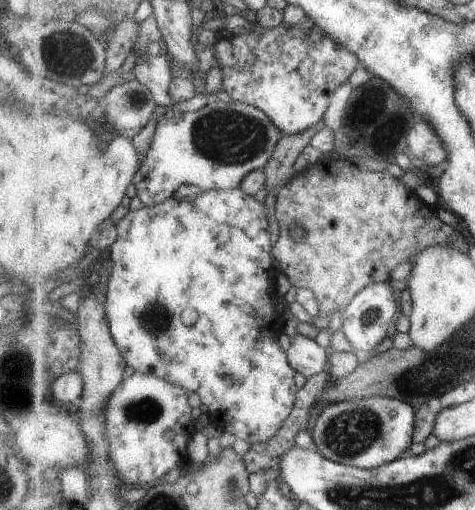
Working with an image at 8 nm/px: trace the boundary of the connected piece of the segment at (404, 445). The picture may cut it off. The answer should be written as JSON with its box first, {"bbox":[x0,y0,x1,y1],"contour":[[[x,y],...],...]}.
{"bbox":[313,396,418,469],"contour":[[[388,396],[330,403],[323,408],[313,429],[315,447],[334,461],[362,469],[378,469],[407,455],[418,429],[417,411],[413,404]]]}

